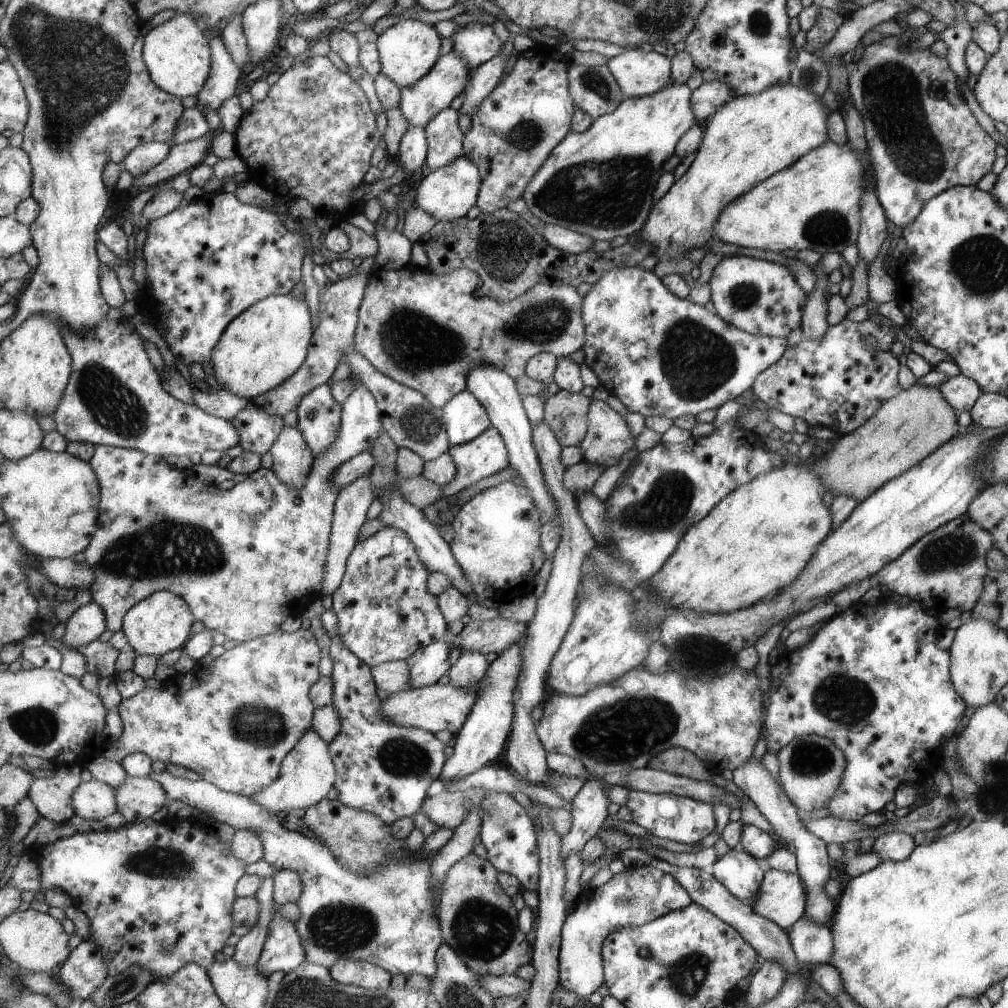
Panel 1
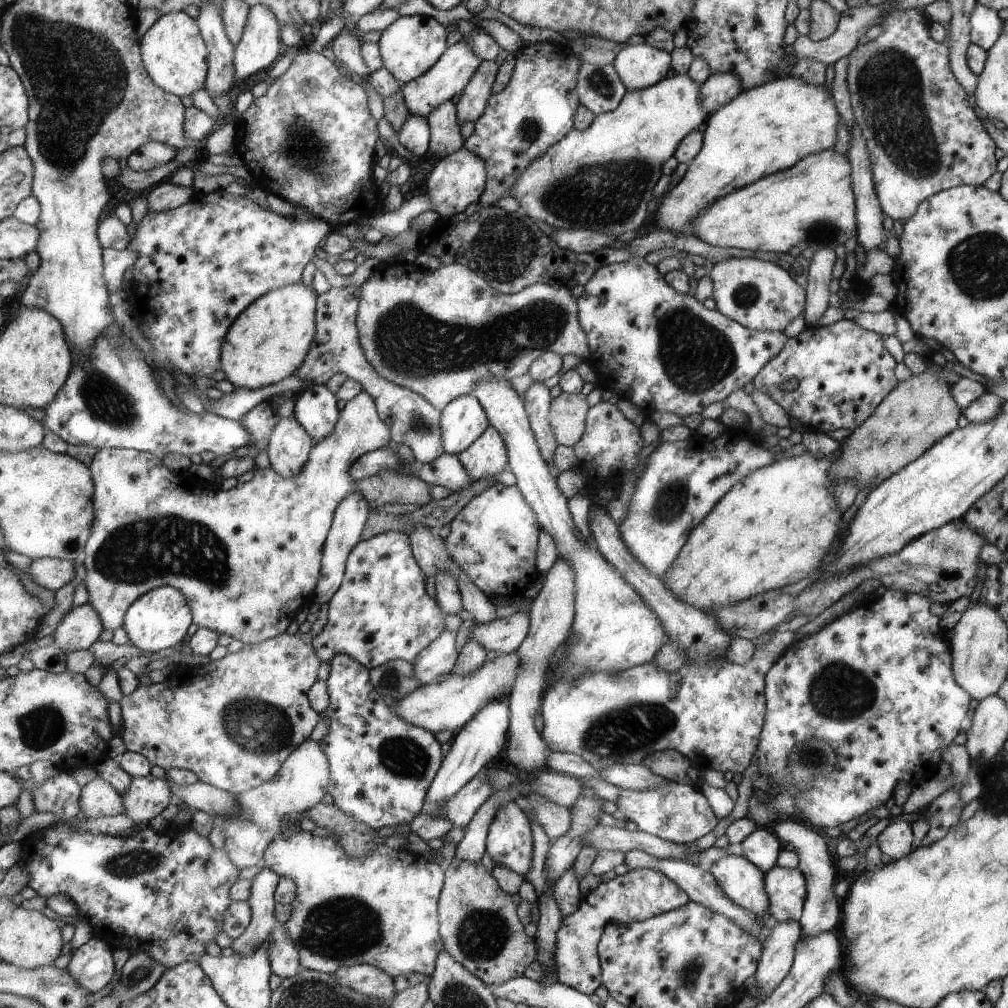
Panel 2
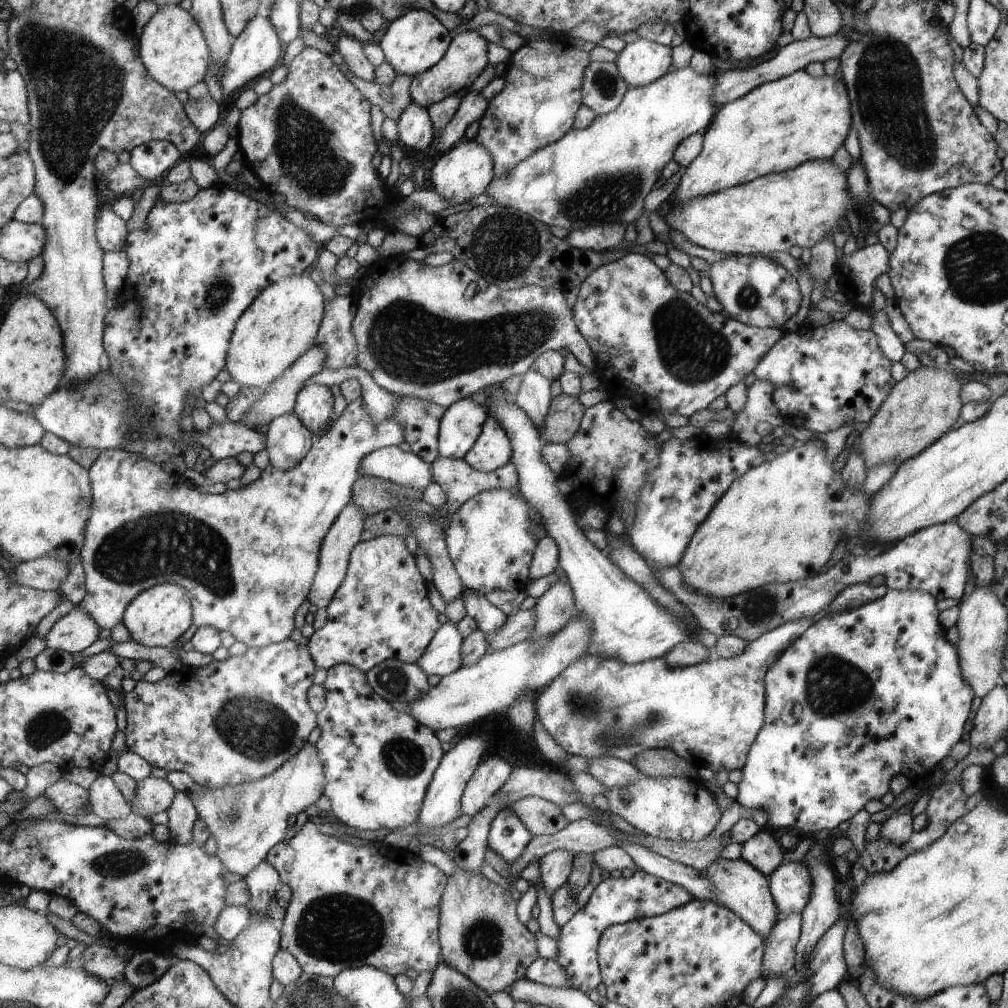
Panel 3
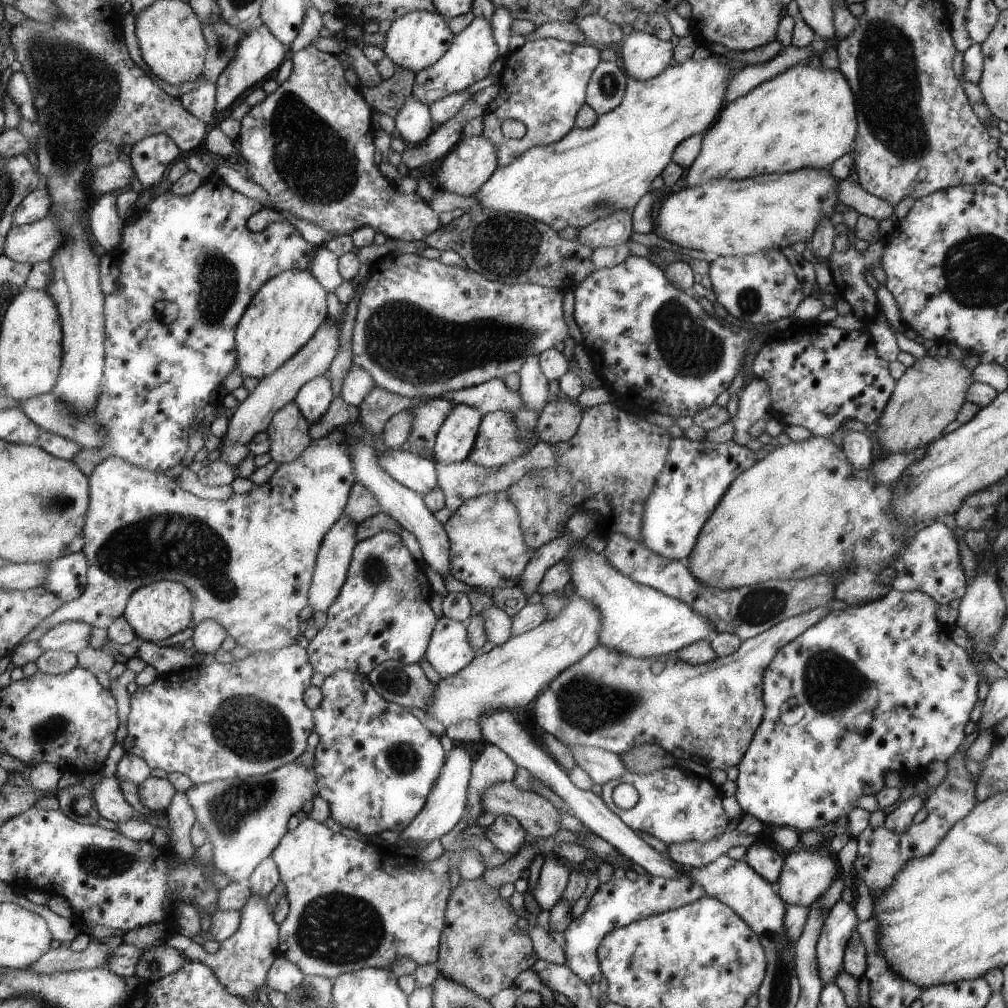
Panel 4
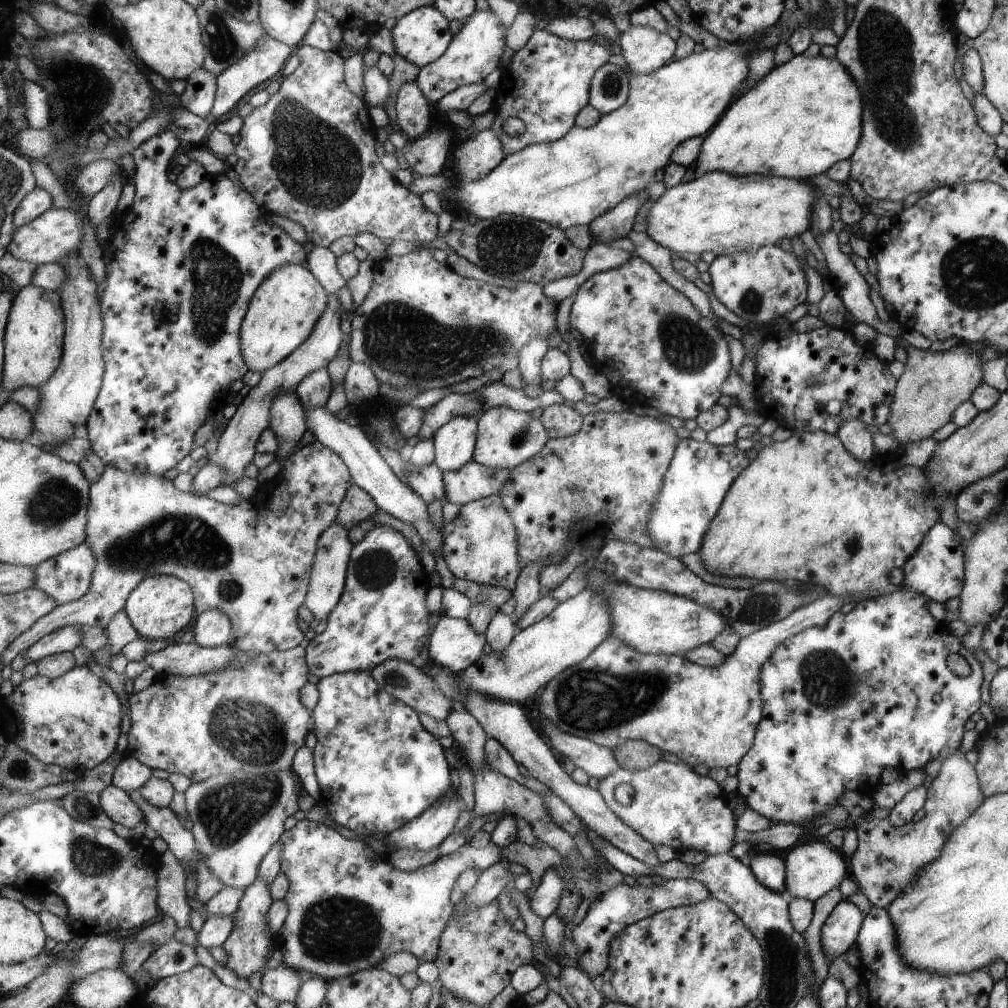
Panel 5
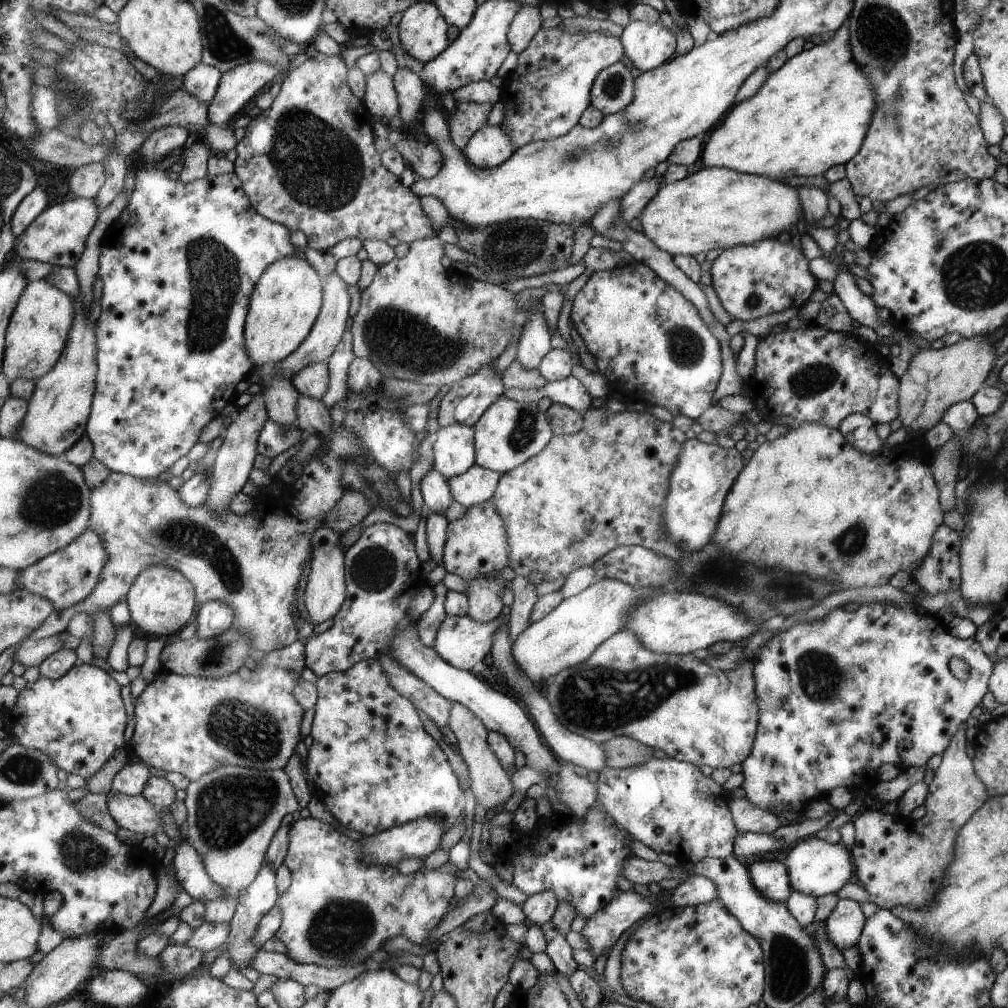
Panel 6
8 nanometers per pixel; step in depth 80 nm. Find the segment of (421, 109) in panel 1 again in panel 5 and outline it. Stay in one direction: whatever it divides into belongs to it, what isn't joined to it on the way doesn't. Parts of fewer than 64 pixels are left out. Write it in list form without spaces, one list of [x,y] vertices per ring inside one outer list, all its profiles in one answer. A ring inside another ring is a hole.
[[[489,8],[486,11],[477,11],[454,37],[448,51],[439,60],[421,69],[416,83],[425,93],[427,100],[435,106],[441,98],[459,87],[485,80],[499,66],[499,62],[501,63],[503,48],[510,45],[506,40],[506,34],[507,30],[505,32],[501,20],[493,11]]]

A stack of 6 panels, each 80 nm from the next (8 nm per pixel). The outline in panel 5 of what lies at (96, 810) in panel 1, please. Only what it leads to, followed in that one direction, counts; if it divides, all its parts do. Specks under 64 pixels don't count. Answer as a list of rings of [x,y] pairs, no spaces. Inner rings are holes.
[[[111,782],[100,793],[105,812],[117,823],[128,828],[135,828],[145,822],[143,809],[132,799],[125,789],[119,788]]]

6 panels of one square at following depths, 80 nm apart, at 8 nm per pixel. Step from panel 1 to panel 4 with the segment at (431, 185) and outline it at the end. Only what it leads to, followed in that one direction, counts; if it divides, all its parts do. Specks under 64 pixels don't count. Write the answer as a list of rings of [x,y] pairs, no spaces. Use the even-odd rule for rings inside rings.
[[[463,134],[459,143],[451,150],[450,154],[447,154],[447,158],[440,166],[440,173],[438,174],[440,189],[471,197],[473,192],[479,190],[497,171],[499,160],[499,148],[493,142],[493,138],[489,140],[489,136],[468,137]]]

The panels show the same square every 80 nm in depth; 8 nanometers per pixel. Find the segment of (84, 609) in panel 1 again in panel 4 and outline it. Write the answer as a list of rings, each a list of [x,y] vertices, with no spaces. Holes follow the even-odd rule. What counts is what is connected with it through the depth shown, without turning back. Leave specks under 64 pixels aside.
[[[63,622],[47,632],[37,642],[41,655],[51,651],[66,651],[79,654],[81,650],[90,648],[89,642],[93,639],[93,626],[87,622]]]

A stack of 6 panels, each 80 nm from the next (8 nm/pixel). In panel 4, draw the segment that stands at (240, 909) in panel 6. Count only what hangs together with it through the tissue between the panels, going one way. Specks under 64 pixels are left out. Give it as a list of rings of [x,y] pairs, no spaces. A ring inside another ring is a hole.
[[[252,892],[247,904],[241,908],[241,927],[231,938],[221,944],[215,954],[205,954],[203,946],[193,942],[190,937],[174,933],[165,942],[166,945],[179,950],[189,961],[200,961],[213,968],[221,984],[235,996],[246,1000],[256,999],[259,990],[267,991],[269,970],[279,957],[280,925],[273,918],[272,906],[268,898]]]

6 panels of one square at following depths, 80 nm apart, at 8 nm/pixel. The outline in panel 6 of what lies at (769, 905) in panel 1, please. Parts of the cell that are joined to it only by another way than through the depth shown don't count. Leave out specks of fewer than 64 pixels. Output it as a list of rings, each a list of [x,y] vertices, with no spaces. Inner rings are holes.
[[[814,836],[805,837],[796,841],[785,858],[790,890],[812,896],[814,899],[827,893],[836,893],[855,877],[851,852],[848,852],[841,842],[831,844]]]

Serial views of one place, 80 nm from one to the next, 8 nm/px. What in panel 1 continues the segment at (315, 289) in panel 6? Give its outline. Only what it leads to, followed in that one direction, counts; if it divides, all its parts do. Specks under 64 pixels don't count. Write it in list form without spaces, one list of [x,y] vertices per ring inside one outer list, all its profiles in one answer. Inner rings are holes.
[[[290,293],[271,295],[261,299],[242,312],[225,329],[219,344],[214,348],[213,358],[211,358],[213,376],[220,383],[221,388],[252,401],[259,395],[264,395],[266,392],[279,387],[301,368],[305,359],[308,358],[308,350],[312,346],[313,335],[313,318],[311,318],[307,300],[293,298]]]

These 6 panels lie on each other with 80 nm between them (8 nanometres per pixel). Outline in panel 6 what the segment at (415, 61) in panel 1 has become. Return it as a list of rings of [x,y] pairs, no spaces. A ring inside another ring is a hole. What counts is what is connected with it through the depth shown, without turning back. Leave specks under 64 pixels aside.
[[[419,1],[403,13],[398,25],[403,48],[416,59],[430,63],[449,48],[449,25],[434,2]]]

